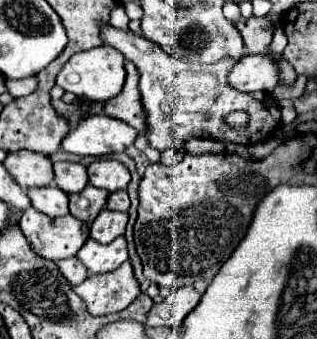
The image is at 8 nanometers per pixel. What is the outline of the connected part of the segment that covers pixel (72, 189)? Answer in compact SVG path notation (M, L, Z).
M59 161L59 163L53 163L53 171L55 171L55 185L67 195L79 193L89 181L87 167L81 163Z

